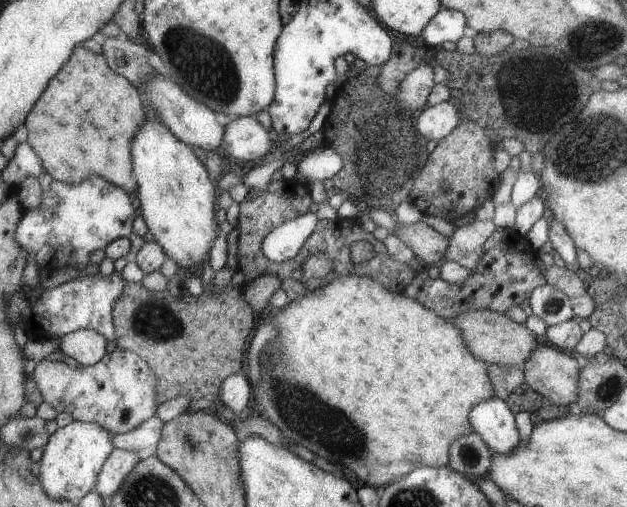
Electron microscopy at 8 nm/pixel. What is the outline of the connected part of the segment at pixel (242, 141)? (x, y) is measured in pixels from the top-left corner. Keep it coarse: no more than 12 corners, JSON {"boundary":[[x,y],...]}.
{"boundary":[[254,115],[235,117],[223,152],[235,160],[263,158],[269,132]]}

